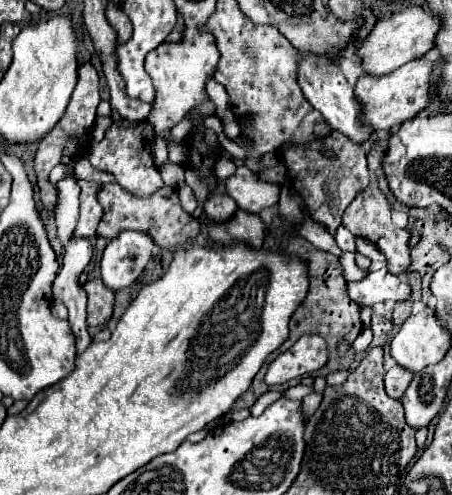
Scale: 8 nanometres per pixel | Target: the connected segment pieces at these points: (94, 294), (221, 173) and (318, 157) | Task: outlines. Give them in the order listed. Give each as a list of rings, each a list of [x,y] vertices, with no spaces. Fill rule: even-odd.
[[[93,279],[85,283],[87,293],[87,323],[103,327],[113,313],[113,291],[103,285],[101,279]]]
[[[221,157],[215,165],[215,175],[219,177],[219,181],[225,181],[229,175],[233,175],[233,171],[235,171],[235,163],[229,161],[227,157]]]
[[[331,131],[329,137],[317,139],[309,145],[285,143],[281,147],[281,157],[287,167],[291,185],[307,201],[311,217],[319,221],[333,235],[337,231],[337,225],[341,225],[341,215],[345,207],[349,207],[355,195],[369,185],[369,171],[367,171],[367,159],[365,159],[363,147],[349,141],[339,131]],[[325,147],[333,149],[337,153],[337,159],[323,157],[321,149]]]

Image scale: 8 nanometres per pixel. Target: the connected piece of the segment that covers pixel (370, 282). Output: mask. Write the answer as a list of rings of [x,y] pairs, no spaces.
[[[387,267],[369,273],[363,281],[347,283],[349,297],[359,307],[371,307],[375,303],[385,303],[389,299],[393,301],[405,301],[411,297],[411,285],[397,275],[391,275]]]

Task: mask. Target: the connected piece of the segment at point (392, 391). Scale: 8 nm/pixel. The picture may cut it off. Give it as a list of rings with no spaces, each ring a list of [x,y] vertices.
[[[401,365],[391,367],[385,373],[385,391],[387,391],[387,395],[393,397],[393,399],[399,399],[405,393],[405,389],[409,387],[411,379],[413,379],[413,373],[409,369],[405,369]]]

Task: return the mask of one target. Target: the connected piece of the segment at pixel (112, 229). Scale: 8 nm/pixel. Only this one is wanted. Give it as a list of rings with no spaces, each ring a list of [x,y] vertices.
[[[105,183],[105,185],[101,185],[101,189],[97,193],[97,201],[105,209],[105,215],[99,223],[97,235],[105,237],[105,239],[117,237],[117,233],[121,229],[147,231],[159,247],[173,249],[173,247],[185,245],[189,239],[193,239],[199,233],[199,221],[195,221],[181,207],[177,189],[173,189],[173,187],[163,187],[163,189],[159,189],[157,193],[149,195],[149,197],[137,197],[137,195],[127,193],[125,189],[121,189],[117,183]]]

